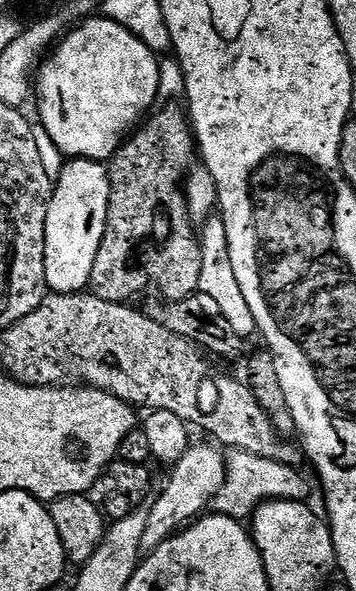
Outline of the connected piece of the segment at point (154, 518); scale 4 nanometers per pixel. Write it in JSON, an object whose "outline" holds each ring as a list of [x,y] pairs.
{"outline":[[[196,443],[189,447],[171,468],[169,473],[172,474],[169,475],[164,490],[155,494],[156,502],[154,497],[148,509],[146,531],[142,535],[142,550],[145,554],[154,553],[166,538],[172,537],[181,527],[197,520],[209,508],[212,498],[220,490],[220,485],[224,482],[226,457],[223,452],[219,453],[221,450],[215,444],[207,444]]]}

